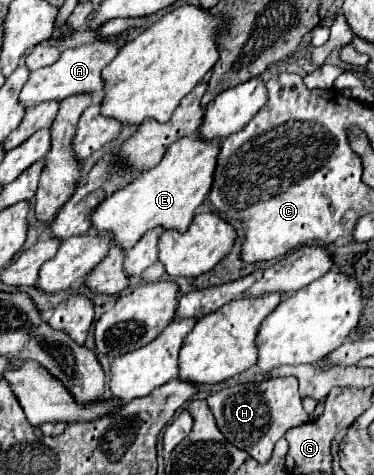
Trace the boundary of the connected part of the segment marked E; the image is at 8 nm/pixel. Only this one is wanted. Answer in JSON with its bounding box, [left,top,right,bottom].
[92,136,220,250]

